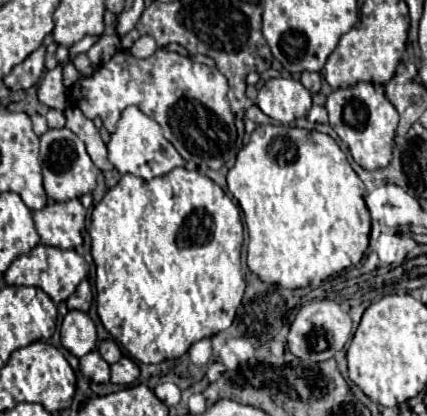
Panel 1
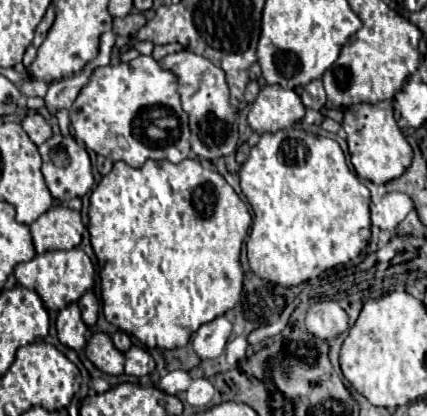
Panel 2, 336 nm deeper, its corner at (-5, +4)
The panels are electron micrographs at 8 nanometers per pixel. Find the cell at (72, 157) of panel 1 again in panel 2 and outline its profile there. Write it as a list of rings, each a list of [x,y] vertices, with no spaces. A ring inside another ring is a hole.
[[[54,134],[50,140],[46,140],[40,146],[40,154],[42,154],[42,174],[44,174],[44,180],[50,188],[52,198],[56,198],[60,202],[68,202],[76,196],[82,198],[94,186],[92,164],[90,164],[88,152],[72,136]]]

